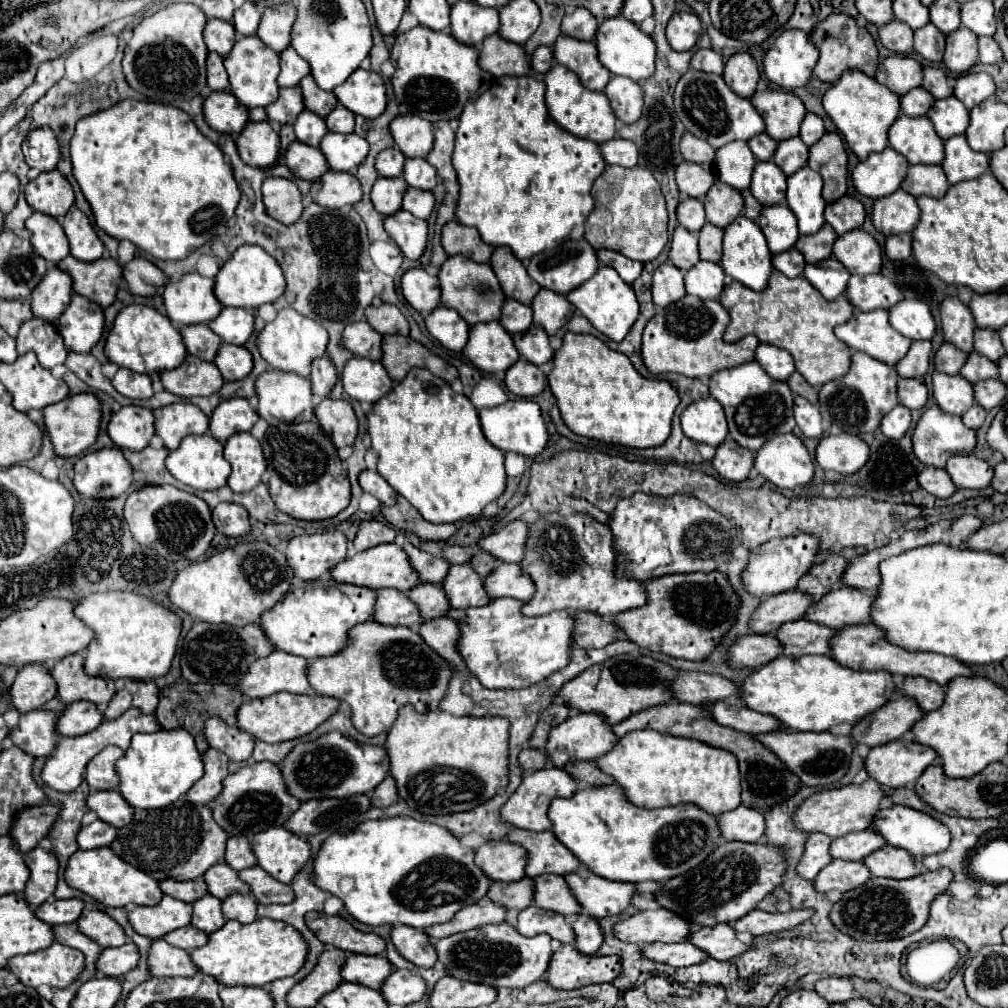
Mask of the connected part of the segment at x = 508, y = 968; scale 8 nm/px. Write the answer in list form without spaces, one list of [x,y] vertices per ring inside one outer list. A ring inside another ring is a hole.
[[[490,924],[470,932],[440,938],[434,944],[438,960],[454,978],[490,984],[494,988],[526,988],[546,974],[554,954],[550,942],[552,938],[546,934],[526,938],[510,924]]]

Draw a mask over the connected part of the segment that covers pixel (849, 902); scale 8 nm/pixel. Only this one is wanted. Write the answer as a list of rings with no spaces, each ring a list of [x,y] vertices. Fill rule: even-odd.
[[[948,868],[940,870],[926,870],[920,876],[906,878],[906,880],[892,880],[892,878],[870,878],[860,888],[846,892],[832,908],[830,920],[836,924],[838,930],[864,940],[894,940],[904,938],[912,932],[918,932],[930,916],[930,904],[938,894],[948,890],[954,874]]]

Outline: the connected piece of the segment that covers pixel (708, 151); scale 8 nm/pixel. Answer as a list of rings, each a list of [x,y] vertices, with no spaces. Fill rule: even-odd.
[[[686,132],[680,140],[680,152],[684,156],[684,160],[688,162],[696,162],[696,164],[704,164],[704,162],[712,162],[714,160],[714,148],[710,148],[710,144],[706,144],[704,140],[698,140],[696,136],[692,136],[690,132]]]

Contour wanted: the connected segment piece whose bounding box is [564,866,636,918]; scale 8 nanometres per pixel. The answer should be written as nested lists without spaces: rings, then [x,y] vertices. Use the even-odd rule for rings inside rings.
[[[586,866],[578,868],[578,872],[572,872],[564,878],[566,878],[570,890],[574,892],[576,900],[582,904],[582,908],[594,918],[606,918],[606,916],[622,914],[626,908],[632,906],[632,898],[636,896],[636,886],[634,884],[630,884],[630,882],[610,882],[610,880],[586,870]]]

